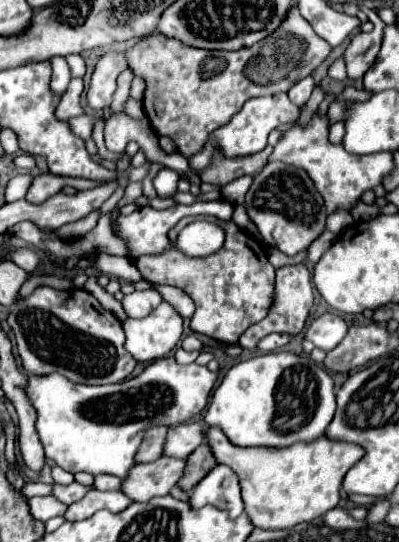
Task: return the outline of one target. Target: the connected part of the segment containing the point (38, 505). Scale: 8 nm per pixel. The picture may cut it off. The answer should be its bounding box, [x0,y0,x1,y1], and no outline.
[28,496,68,522]

